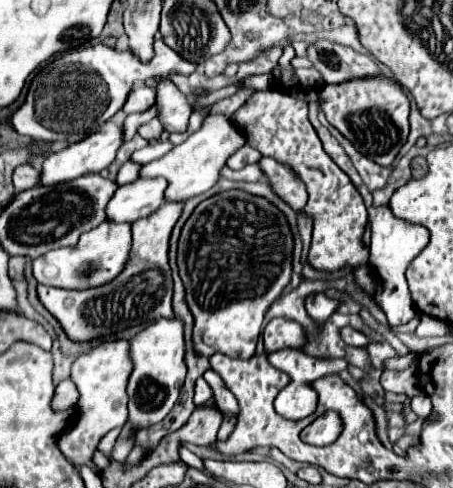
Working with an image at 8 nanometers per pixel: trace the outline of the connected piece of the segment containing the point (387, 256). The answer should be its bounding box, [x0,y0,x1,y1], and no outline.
[368,208,430,326]

